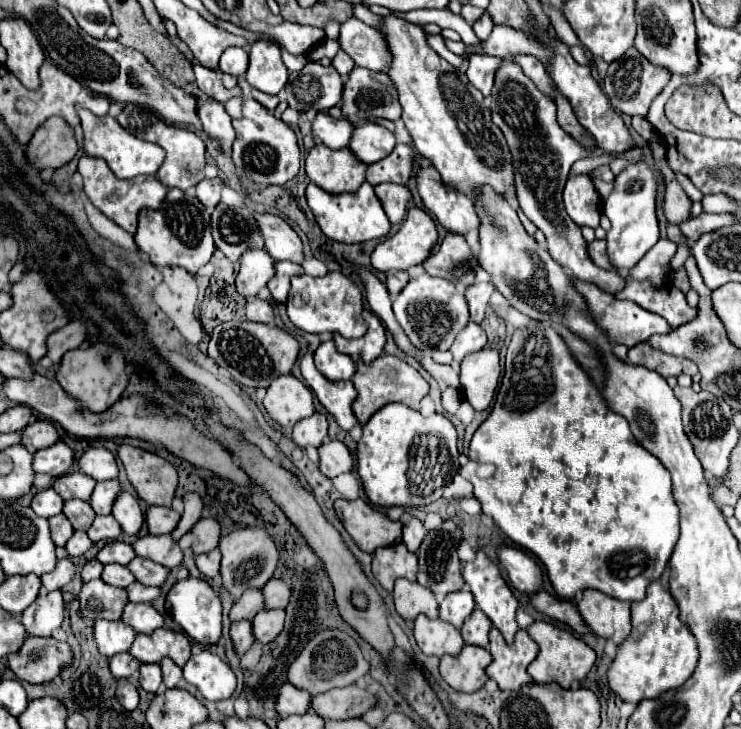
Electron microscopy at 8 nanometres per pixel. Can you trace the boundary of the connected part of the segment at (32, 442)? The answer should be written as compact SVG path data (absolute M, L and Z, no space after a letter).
M33 420L25 430L23 430L23 444L33 446L35 450L53 446L59 440L57 428L51 420Z

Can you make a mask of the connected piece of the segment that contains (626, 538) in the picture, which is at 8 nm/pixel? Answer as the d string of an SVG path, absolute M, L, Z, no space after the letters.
M539 322L535 330L531 330L531 332L523 330L523 334L519 334L519 338L511 338L511 344L509 344L509 350L505 356L505 374L501 378L495 406L493 406L489 418L473 434L473 440L469 446L469 462L461 468L461 476L473 484L473 488L475 488L473 496L481 502L483 512L489 514L495 520L495 524L515 544L519 544L521 548L527 548L545 564L549 580L561 598L575 598L579 592L587 590L587 588L593 588L593 590L599 590L613 598L629 600L629 602L637 602L637 600L645 598L647 586L653 580L661 578L661 574L669 562L669 556L673 552L673 546L679 538L679 508L671 494L671 476L667 474L665 466L657 458L653 458L653 454L649 454L635 442L627 420L621 414L615 414L611 408L607 408L607 402L603 400L603 396L591 382L589 374L573 358L569 346L561 338L561 334L557 334L553 324Z

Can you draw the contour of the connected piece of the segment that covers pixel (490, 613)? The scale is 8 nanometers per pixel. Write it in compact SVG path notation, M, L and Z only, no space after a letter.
M475 552L475 560L463 564L463 580L467 582L471 594L475 596L477 608L481 608L485 612L485 616L493 622L495 628L499 628L499 632L503 634L505 642L511 644L511 638L515 636L515 632L519 630L517 622L515 622L515 610L517 610L517 598L513 596L511 588L507 586L507 582L503 580L497 564L485 554L485 552Z

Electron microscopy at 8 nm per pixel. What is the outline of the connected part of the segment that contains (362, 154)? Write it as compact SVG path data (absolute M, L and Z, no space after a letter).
M367 122L353 130L349 148L361 162L373 164L391 154L395 148L395 136L385 126Z

